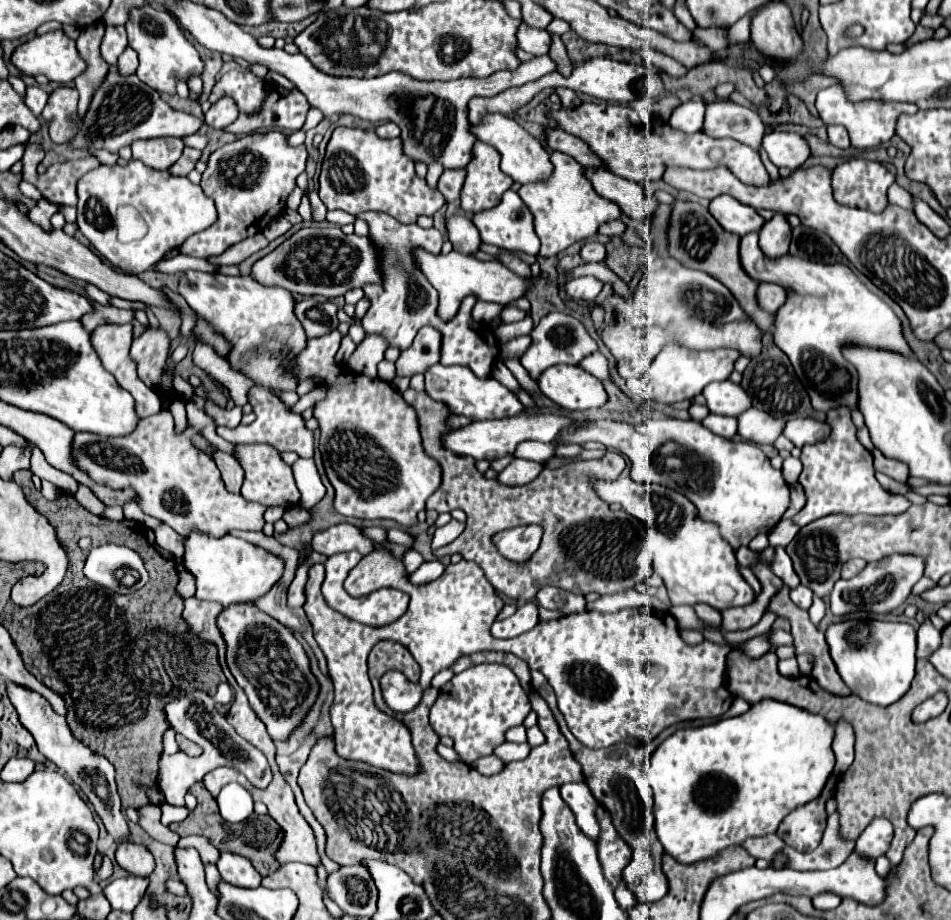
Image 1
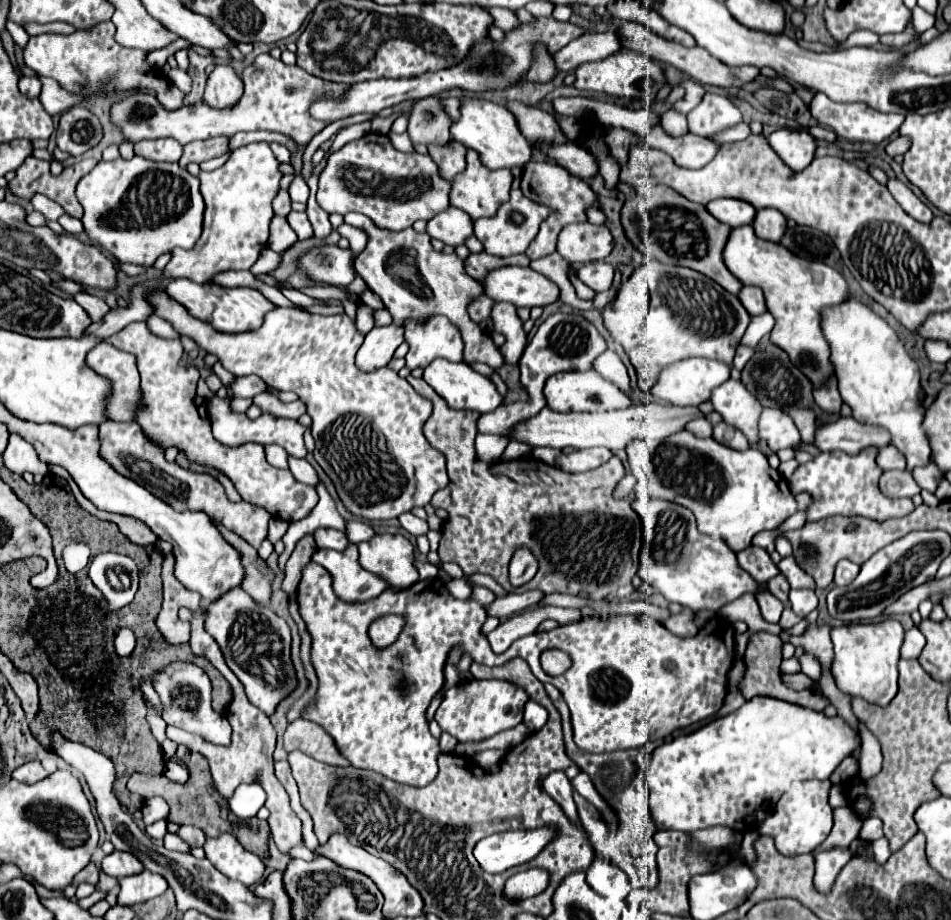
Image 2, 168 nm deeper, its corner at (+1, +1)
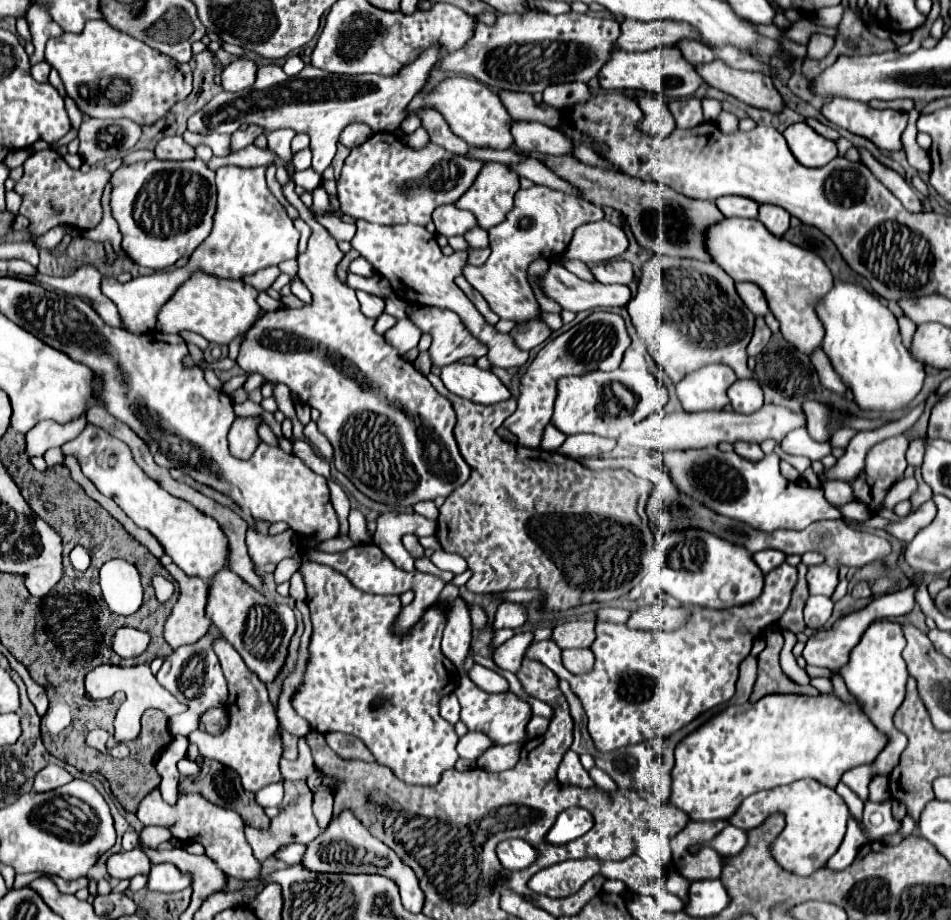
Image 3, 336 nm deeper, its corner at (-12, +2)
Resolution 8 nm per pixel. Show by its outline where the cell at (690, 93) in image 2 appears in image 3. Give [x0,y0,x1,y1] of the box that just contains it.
[669,96,703,128]

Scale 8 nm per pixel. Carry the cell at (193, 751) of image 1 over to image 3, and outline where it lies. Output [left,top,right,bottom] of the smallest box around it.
[179,746,271,830]

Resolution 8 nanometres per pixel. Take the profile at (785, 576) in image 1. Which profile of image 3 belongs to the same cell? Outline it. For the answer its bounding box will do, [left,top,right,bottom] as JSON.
[807,564,839,596]

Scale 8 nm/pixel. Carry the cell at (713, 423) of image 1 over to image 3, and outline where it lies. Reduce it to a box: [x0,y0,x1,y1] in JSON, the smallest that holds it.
[733,442,765,460]

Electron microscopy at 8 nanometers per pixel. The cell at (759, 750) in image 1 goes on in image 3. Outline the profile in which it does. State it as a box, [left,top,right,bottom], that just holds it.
[671,694,887,820]

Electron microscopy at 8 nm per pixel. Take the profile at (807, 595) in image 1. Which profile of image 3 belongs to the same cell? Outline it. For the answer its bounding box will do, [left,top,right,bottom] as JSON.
[805,596,833,628]

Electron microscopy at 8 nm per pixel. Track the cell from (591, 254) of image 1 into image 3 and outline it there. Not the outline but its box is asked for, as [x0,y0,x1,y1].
[563,220,629,266]

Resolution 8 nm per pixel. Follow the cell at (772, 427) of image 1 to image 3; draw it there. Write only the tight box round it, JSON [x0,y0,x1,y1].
[783,428,831,460]

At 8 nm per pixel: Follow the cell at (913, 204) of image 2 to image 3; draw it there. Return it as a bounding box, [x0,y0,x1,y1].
[859,150,923,212]

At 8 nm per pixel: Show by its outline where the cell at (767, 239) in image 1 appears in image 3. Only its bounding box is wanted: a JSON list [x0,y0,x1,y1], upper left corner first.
[759,204,791,236]

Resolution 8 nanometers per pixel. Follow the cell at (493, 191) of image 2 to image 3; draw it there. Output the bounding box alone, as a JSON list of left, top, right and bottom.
[455,162,519,228]

